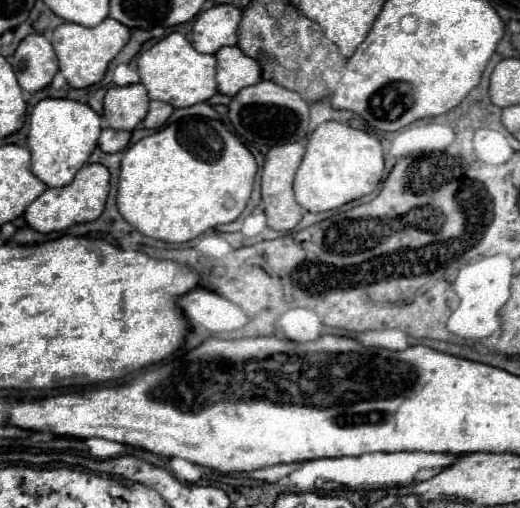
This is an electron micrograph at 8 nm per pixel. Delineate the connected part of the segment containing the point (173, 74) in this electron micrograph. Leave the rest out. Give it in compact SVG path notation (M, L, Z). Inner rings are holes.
M173 32L159 40L149 50L137 57L141 84L147 88L151 100L161 100L173 108L185 108L199 102L207 102L217 92L215 82L215 55L197 52L189 40L179 32Z

